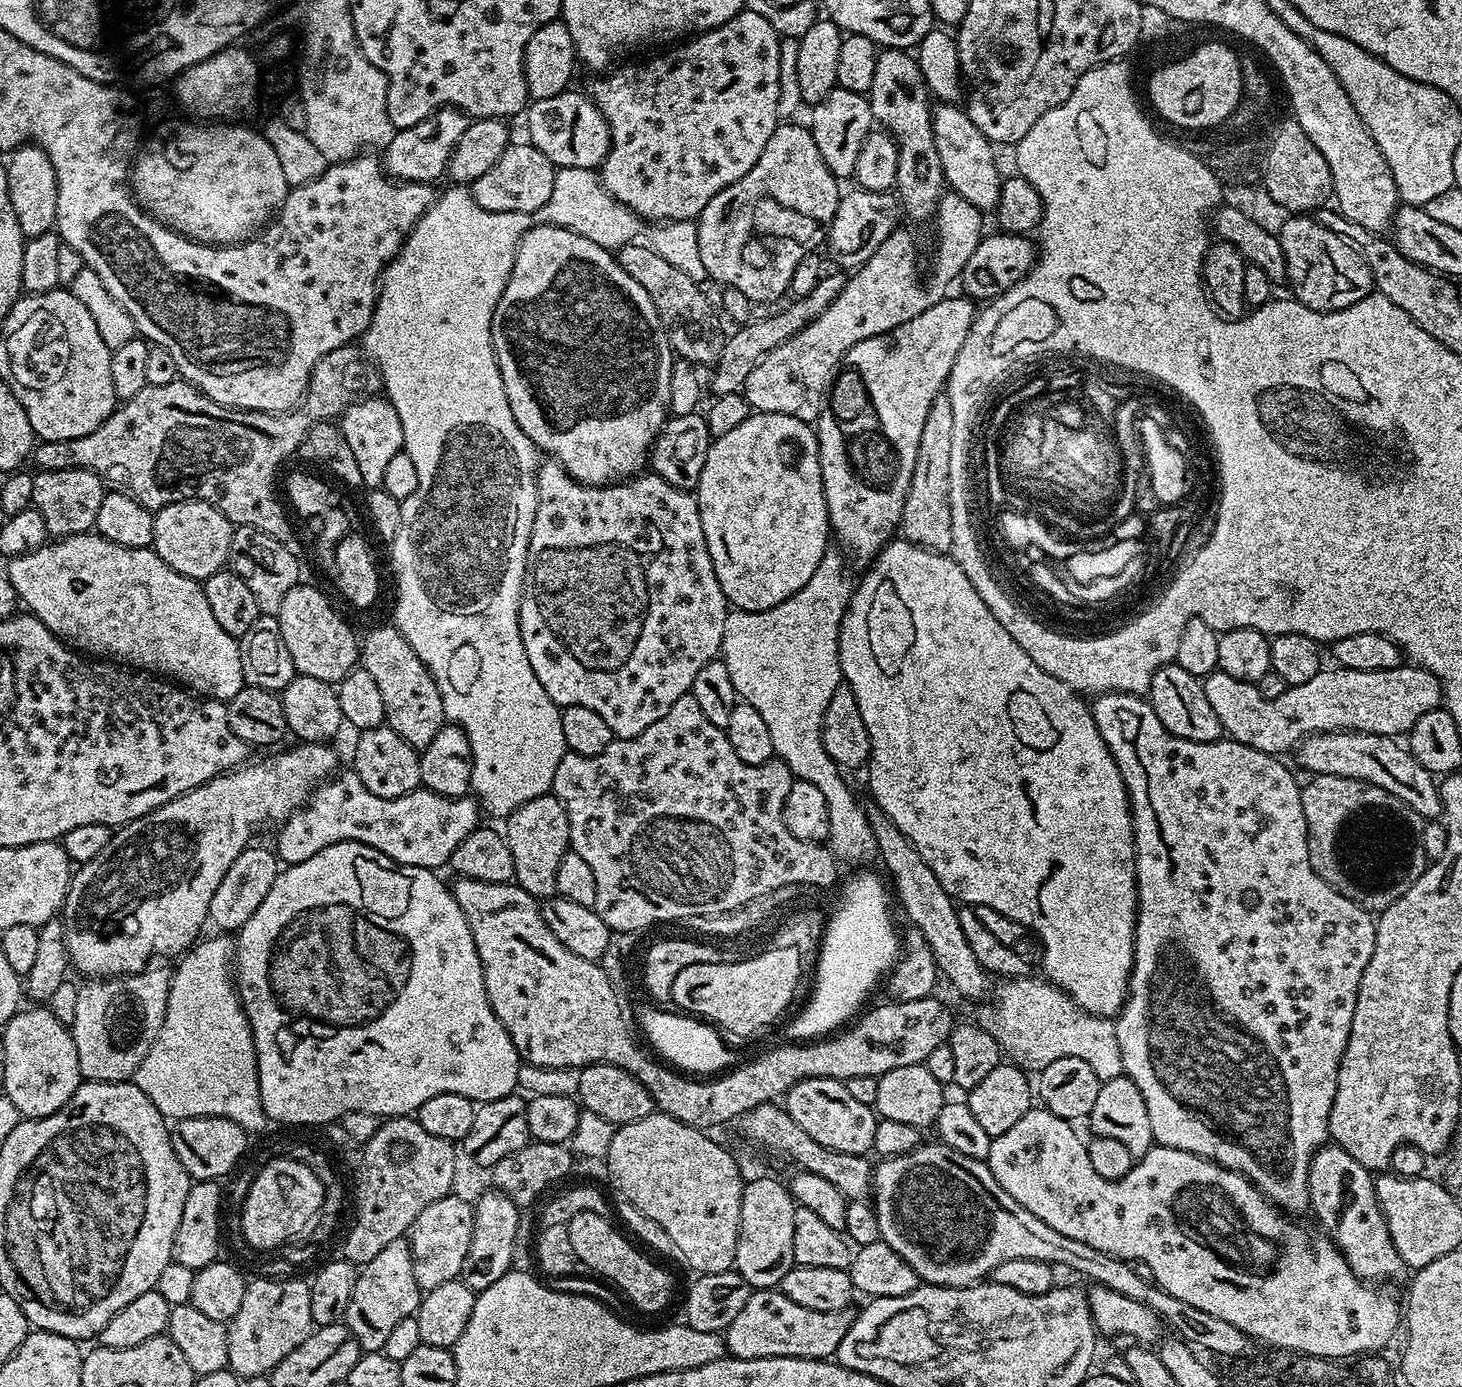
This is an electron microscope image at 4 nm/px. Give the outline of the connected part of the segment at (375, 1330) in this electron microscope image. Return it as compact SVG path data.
M404 1238L395 1240L390 1242L390 1246L386 1246L386 1250L370 1258L370 1262L359 1269L354 1282L354 1294L350 1294L348 1309L342 1317L343 1323L365 1345L375 1345L372 1343L375 1340L377 1343L386 1334L390 1334L390 1330L394 1330L394 1326L398 1326L402 1318L416 1315L421 1295L422 1290L414 1278L409 1241Z

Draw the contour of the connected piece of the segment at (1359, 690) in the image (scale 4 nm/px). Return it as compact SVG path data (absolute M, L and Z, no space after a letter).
M1401 666L1390 670L1350 670L1349 668L1333 667L1333 672L1322 670L1310 678L1305 684L1288 686L1285 692L1267 700L1260 695L1257 685L1247 680L1230 678L1230 674L1219 670L1212 671L1203 677L1206 702L1218 714L1218 722L1231 739L1259 752L1273 754L1291 753L1305 737L1325 732L1369 732L1372 735L1384 735L1395 738L1403 737L1411 732L1412 727L1422 718L1422 714L1432 712L1441 707L1442 693L1440 680L1433 672L1419 666Z

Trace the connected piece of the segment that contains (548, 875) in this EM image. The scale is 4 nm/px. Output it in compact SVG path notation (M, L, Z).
M551 794L530 798L530 802L518 806L512 815L507 817L506 824L506 839L516 871L515 883L537 898L551 898L557 895L558 862L562 862L564 853L570 848L570 822L564 803Z

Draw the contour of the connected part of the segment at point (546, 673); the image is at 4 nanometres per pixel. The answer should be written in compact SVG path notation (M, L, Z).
M541 463L536 473L538 499L528 543L524 595L520 598L522 646L526 650L526 658L530 658L530 666L538 682L542 682L542 690L546 690L554 703L564 708L586 706L586 710L594 710L594 714L599 714L606 721L613 737L629 740L642 734L646 726L654 726L654 722L658 722L658 718L662 718L662 714L666 714L666 710L670 710L678 698L689 695L695 675L720 656L720 643L730 605L714 574L710 550L702 534L702 518L691 491L678 489L655 474L640 474L619 484L580 484L561 464L547 463Z

